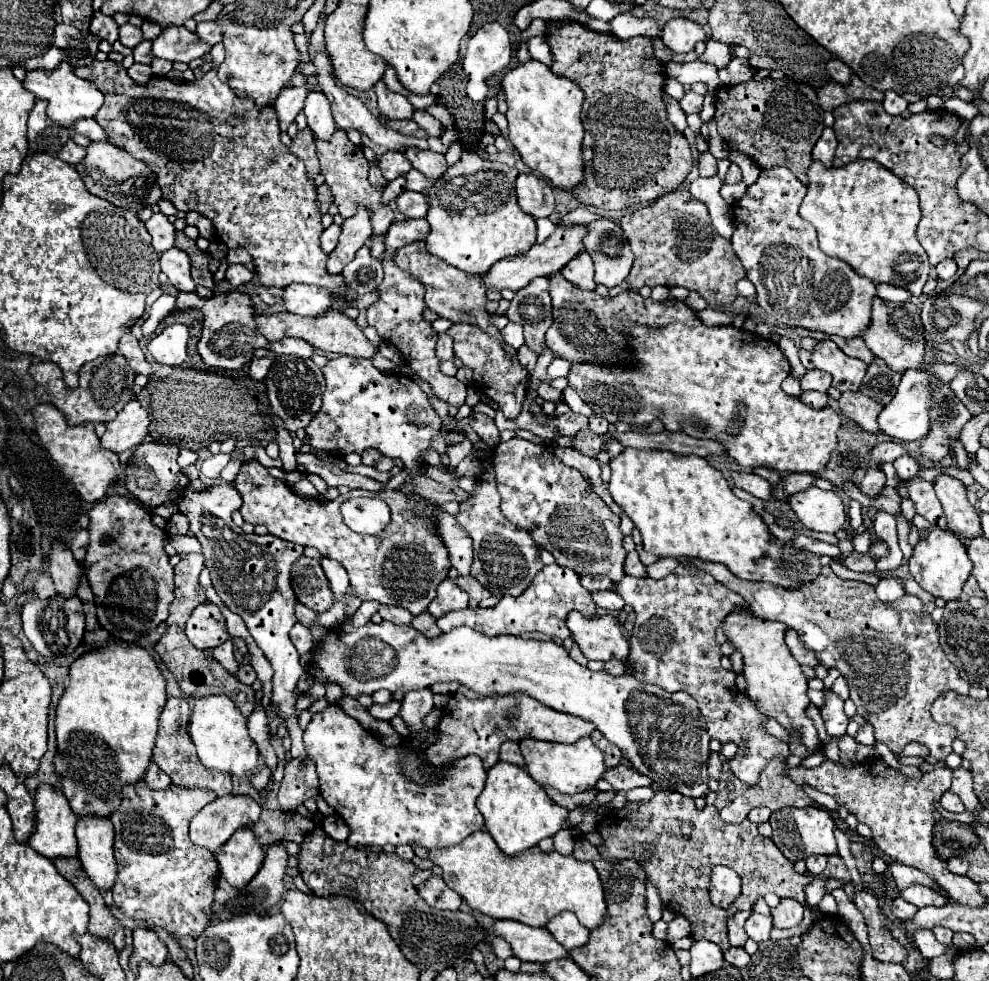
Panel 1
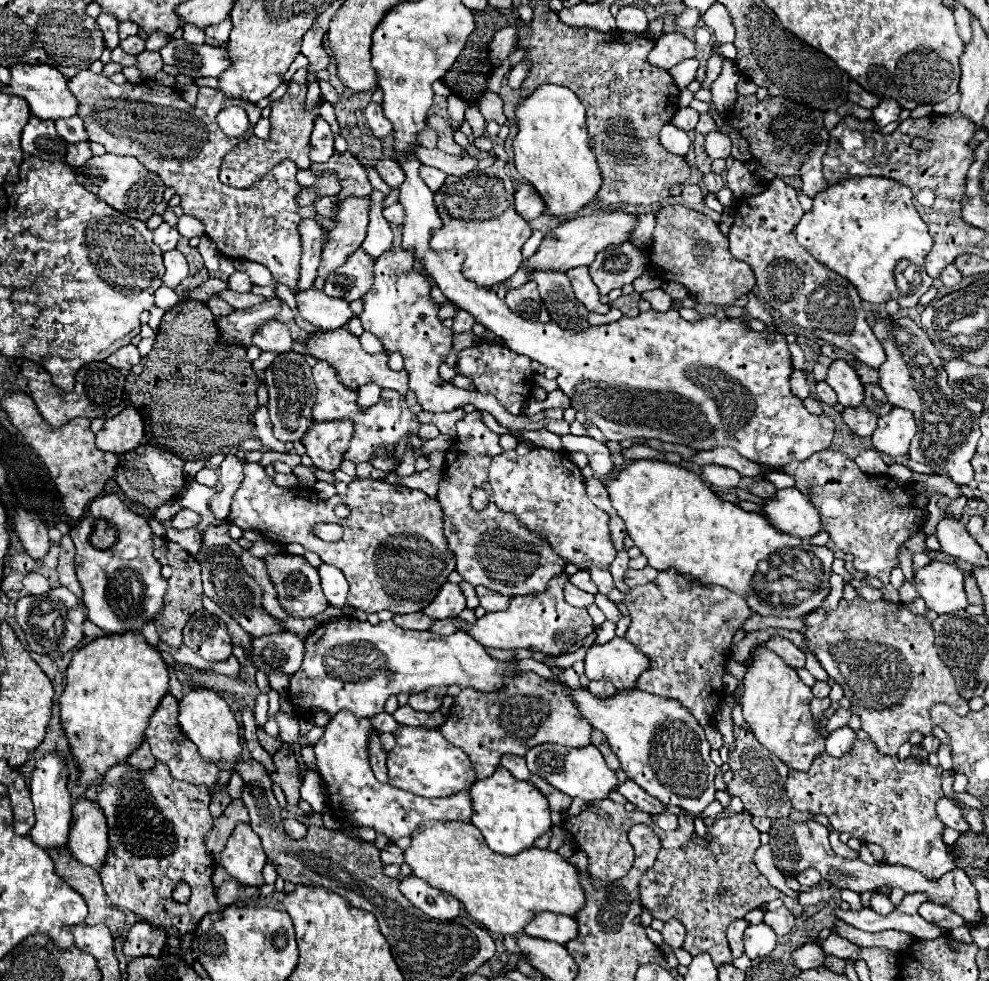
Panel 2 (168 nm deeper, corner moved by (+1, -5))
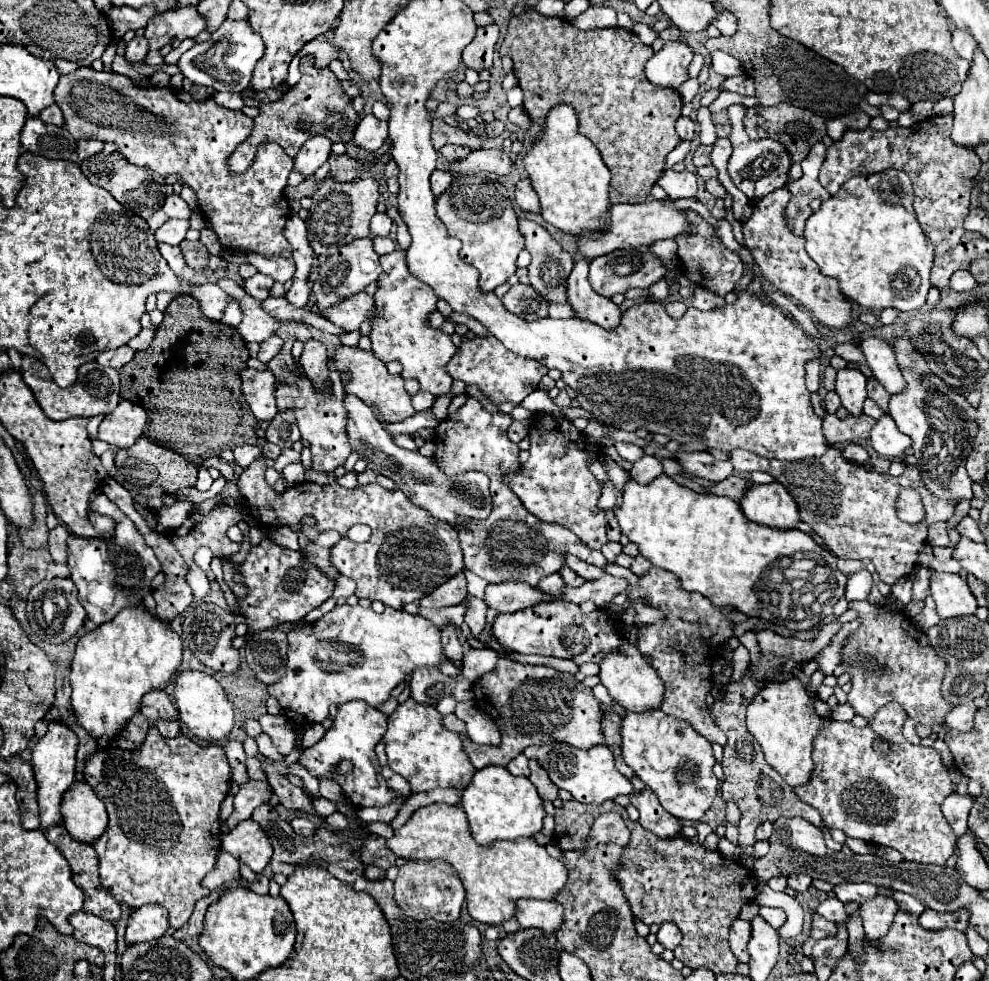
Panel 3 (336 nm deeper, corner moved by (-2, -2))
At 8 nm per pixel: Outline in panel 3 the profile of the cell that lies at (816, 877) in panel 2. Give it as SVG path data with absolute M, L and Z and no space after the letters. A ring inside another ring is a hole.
M792 874L792 876L788 876L788 886L792 890L796 890L796 892L804 892L810 886L810 882L812 882L812 878L806 876L806 874Z

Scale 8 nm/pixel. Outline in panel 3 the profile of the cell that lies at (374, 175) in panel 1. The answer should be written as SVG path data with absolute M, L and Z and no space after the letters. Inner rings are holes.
M388 236L386 238L374 238L374 250L376 250L378 256L390 254L394 248L396 248L396 244Z

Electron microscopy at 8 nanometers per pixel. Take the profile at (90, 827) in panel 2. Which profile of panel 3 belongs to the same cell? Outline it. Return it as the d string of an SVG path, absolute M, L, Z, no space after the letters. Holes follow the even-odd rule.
M74 782L70 786L62 796L60 812L70 836L86 844L92 844L108 824L106 806L96 798L94 790L86 782Z

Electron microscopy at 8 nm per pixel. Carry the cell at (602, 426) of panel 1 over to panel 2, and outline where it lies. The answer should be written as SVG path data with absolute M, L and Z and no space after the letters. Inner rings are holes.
M565 435L561 441L563 441L563 449L569 453L571 451L583 451L589 459L589 465L593 467L593 471L599 479L603 479L607 473L611 473L613 461L611 461L611 453L603 441L597 441L597 439L587 437L587 435L585 437Z

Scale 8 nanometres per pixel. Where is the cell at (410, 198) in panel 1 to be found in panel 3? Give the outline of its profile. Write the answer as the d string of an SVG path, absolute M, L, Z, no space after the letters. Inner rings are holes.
M374 214L372 222L370 222L370 236L376 238L376 236L388 236L392 228L392 220L388 218L388 214Z

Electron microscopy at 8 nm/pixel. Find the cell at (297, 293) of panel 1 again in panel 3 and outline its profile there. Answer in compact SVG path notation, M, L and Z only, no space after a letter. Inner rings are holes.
M360 292L352 298L348 298L348 300L342 300L338 306L332 306L324 314L330 322L346 328L348 332L358 330L364 320L370 320L376 314L374 296L370 296L366 292Z

